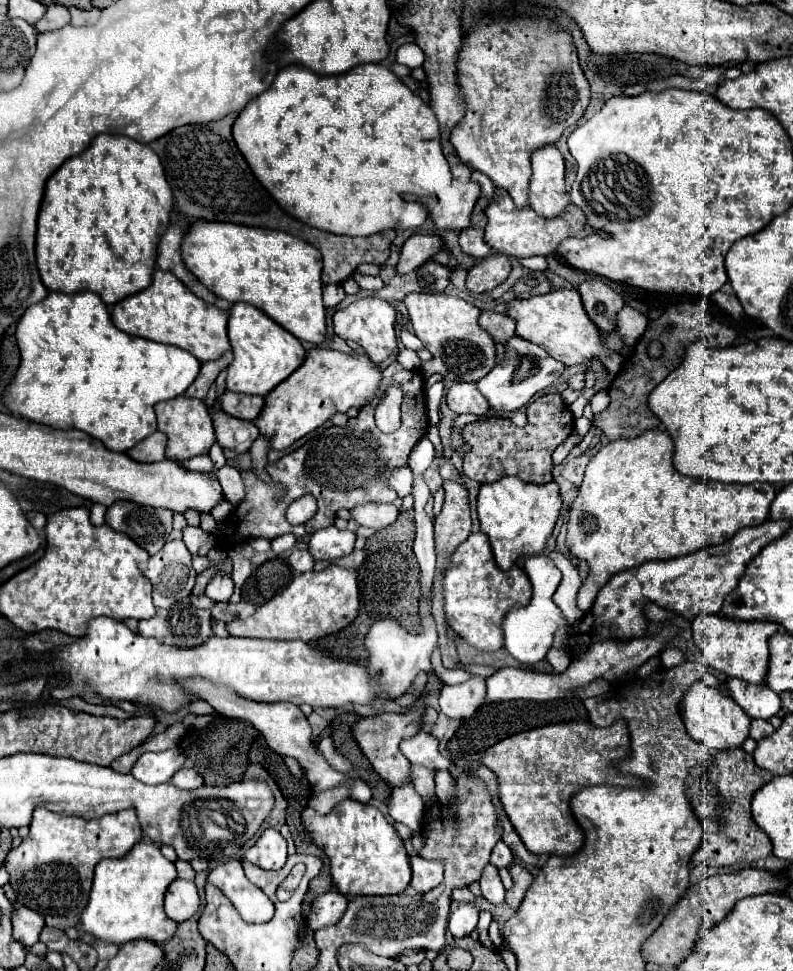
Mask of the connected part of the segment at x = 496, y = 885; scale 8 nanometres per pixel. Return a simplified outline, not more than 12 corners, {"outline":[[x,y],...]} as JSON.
{"outline":[[487,864],[479,884],[483,896],[501,904],[505,888],[495,866]]}

